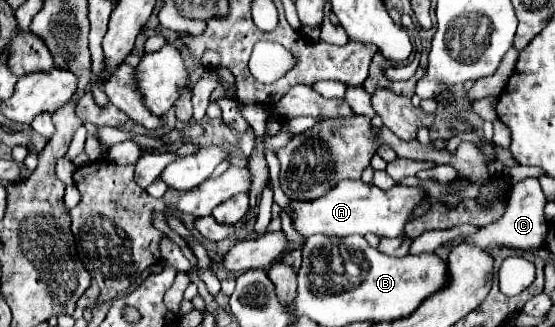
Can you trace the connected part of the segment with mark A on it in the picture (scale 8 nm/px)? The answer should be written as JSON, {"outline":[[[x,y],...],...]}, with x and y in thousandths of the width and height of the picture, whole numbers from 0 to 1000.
{"outline":[[[490,456],[479,462],[479,492],[486,547],[490,550],[490,578],[494,578],[494,615],[505,633],[519,633],[530,651],[530,700],[555,725],[566,713],[580,713],[580,719],[595,719],[595,725],[627,725],[627,719],[659,719],[659,713],[674,713],[681,725],[714,725],[724,713],[728,688],[742,670],[746,639],[757,621],[775,615],[771,578],[768,566],[750,566],[750,572],[728,572],[728,566],[710,566],[699,584],[681,578],[670,560],[652,560],[652,554],[613,554],[613,566],[605,566],[602,578],[595,578],[584,602],[569,609],[569,615],[526,615],[508,584],[503,557],[505,505],[501,505],[501,480],[494,480],[497,468]]]}

